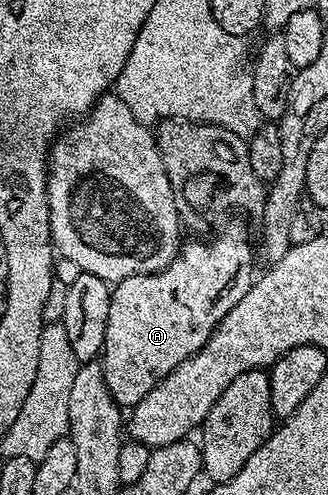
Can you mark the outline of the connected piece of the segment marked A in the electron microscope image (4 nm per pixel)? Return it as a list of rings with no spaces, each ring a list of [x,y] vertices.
[[[225,232],[206,244],[201,238],[193,238],[190,244],[181,244],[177,256],[163,270],[135,274],[112,285],[109,293],[111,306],[107,310],[107,334],[99,363],[107,390],[111,390],[111,398],[118,406],[125,410],[132,409],[143,398],[143,394],[147,394],[147,390],[165,380],[167,374],[179,366],[179,362],[191,358],[209,341],[227,310],[236,306],[239,298],[251,290],[255,279],[253,252],[255,256],[254,245],[252,248],[245,244],[245,236],[241,232]]]

